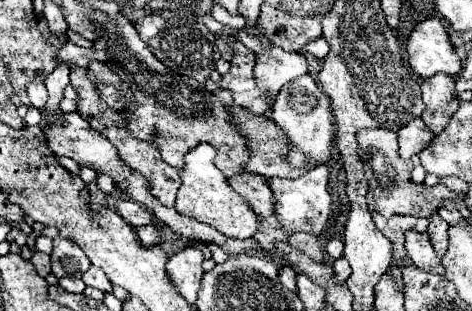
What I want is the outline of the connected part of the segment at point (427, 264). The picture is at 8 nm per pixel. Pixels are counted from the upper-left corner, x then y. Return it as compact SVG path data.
M409 231L405 235L405 249L407 249L411 261L415 263L415 267L419 267L427 273L435 273L435 275L445 273L445 267L441 265L441 259L437 257L427 233Z

